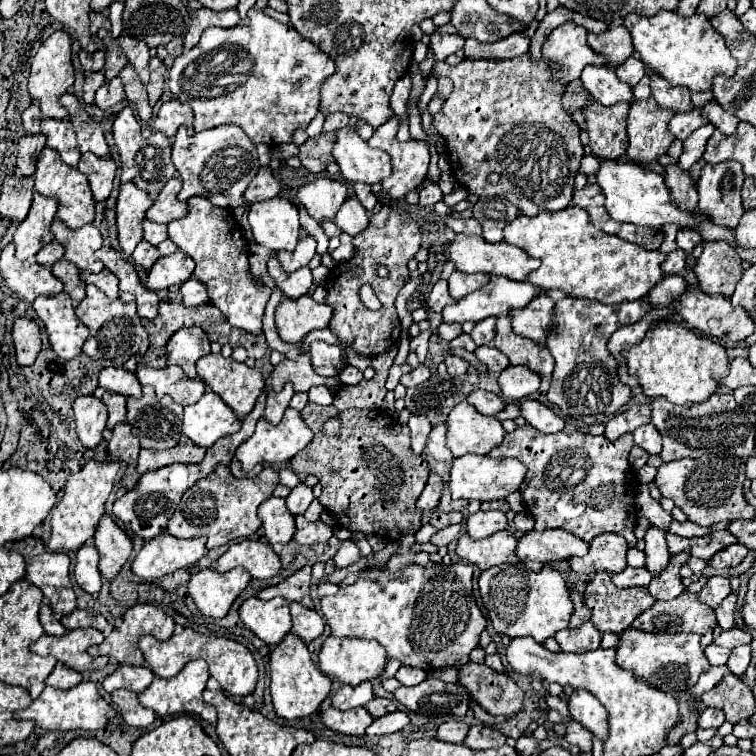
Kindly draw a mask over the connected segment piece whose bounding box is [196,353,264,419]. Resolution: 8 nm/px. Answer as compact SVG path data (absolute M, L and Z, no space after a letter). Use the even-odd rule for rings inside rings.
M220 353L202 357L196 363L196 369L206 387L220 395L238 419L244 419L252 411L260 391L264 389L264 377L258 369L238 363L232 357L226 359Z

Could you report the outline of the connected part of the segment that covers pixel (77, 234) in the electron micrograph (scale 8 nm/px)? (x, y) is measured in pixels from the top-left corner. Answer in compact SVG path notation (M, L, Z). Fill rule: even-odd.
M56 217L52 223L52 233L56 241L66 247L64 257L72 261L78 269L88 269L92 273L102 271L102 261L94 257L94 251L102 247L102 233L94 225L84 225L74 231Z

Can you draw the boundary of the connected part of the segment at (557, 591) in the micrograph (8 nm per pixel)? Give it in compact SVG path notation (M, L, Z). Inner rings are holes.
M522 563L496 565L492 569L482 571L478 585L492 627L500 635L508 637L530 635L536 643L544 645L548 637L554 637L558 631L568 627L568 621L574 611L570 593L566 589L566 581L556 569L548 565L538 573L526 569Z

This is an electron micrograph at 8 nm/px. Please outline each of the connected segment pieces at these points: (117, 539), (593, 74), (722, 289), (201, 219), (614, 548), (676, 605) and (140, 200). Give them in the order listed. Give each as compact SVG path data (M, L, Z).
M104 515L94 535L94 545L100 551L102 577L114 579L132 553L132 539L108 515Z
M586 65L582 75L580 75L584 89L602 105L610 107L620 101L632 101L632 89L630 85L622 83L616 75L614 69L608 67L596 67L596 65Z
M710 241L704 243L704 251L694 267L696 277L698 277L698 287L710 295L722 293L726 297L730 297L734 293L734 287L738 285L738 279L742 277L742 259L738 257L738 253L726 243L726 241Z
M192 197L188 201L188 215L168 225L168 237L180 247L180 251L194 259L194 277L208 287L210 303L228 317L228 323L252 335L262 333L262 315L272 289L256 287L248 263L248 245L234 213L214 207L208 199Z
M602 533L590 543L590 551L584 557L572 557L570 567L576 573L598 573L598 571L608 571L608 573L622 573L626 569L626 553L628 553L628 543L624 537L614 535L614 533Z
M682 593L672 601L656 601L632 623L634 629L648 633L698 633L700 645L712 643L716 615L700 603L696 593Z
M122 183L116 207L118 239L122 255L128 259L134 253L134 247L142 241L142 221L146 211L154 205L150 195L138 189L134 183Z

